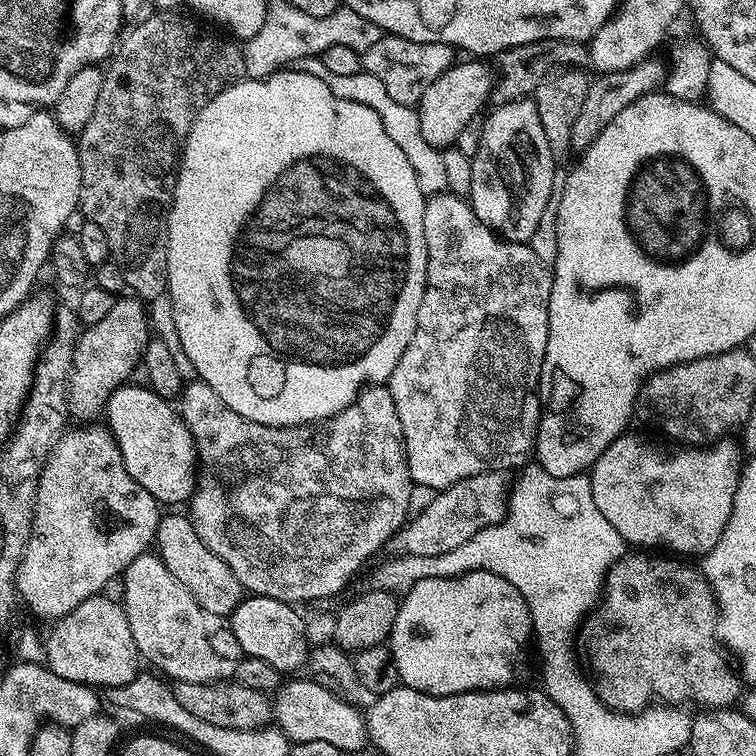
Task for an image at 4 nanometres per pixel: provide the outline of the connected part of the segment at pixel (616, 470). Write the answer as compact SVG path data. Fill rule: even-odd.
M625 434L618 437L590 469L594 506L602 510L602 518L618 530L624 541L640 547L637 549L667 550L684 558L703 557L716 545L718 538L722 538L734 510L734 494L742 471L742 448L737 441L735 444L728 439L721 438L711 446L659 448L640 436Z

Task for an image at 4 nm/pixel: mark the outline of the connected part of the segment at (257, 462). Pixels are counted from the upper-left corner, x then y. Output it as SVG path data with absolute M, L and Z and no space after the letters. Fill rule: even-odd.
M197 378L185 383L183 392L178 397L178 411L196 443L198 475L196 488L190 501L190 519L194 530L198 530L198 538L234 570L238 582L249 593L257 596L269 596L275 600L283 600L286 604L300 606L303 600L320 600L323 596L336 596L348 584L348 579L363 566L379 548L383 549L392 539L395 532L400 531L409 519L408 507L412 504L412 475L408 469L408 459L404 449L402 422L398 420L398 410L394 410L394 398L386 386L368 386L361 391L355 400L340 409L338 414L317 419L315 424L295 424L289 428L266 426L262 422L254 422L242 414L234 414L210 390L210 386Z

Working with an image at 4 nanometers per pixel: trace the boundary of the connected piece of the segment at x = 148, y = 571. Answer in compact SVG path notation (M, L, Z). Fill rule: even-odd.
M143 554L134 558L130 562L130 566L124 569L123 580L124 597L122 597L122 603L126 618L130 622L130 634L134 634L136 651L143 659L145 656L153 664L151 667L157 673L163 674L172 682L178 680L182 682L210 682L219 680L225 675L225 661L220 660L218 654L214 654L214 646L210 646L210 628L209 625L204 625L206 613L200 609L198 602L190 594L190 590L186 590L186 586L182 586L182 582L178 582L178 578L174 578L174 574L170 574L170 570L166 570L159 555Z

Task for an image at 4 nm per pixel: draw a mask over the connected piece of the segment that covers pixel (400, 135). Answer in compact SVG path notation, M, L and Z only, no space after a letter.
M360 71L356 74L339 75L327 77L330 90L338 94L338 98L346 98L350 102L358 102L362 106L370 106L374 114L382 118L382 126L386 126L386 132L394 142L398 142L398 150L406 154L410 161L410 166L414 166L414 174L418 174L418 186L422 186L425 194L439 194L448 191L448 182L446 180L446 169L442 162L444 157L441 149L430 146L426 138L422 138L420 129L420 116L417 109L410 104L394 102L390 98L390 93L386 91L386 86L379 78L374 78L374 74Z

